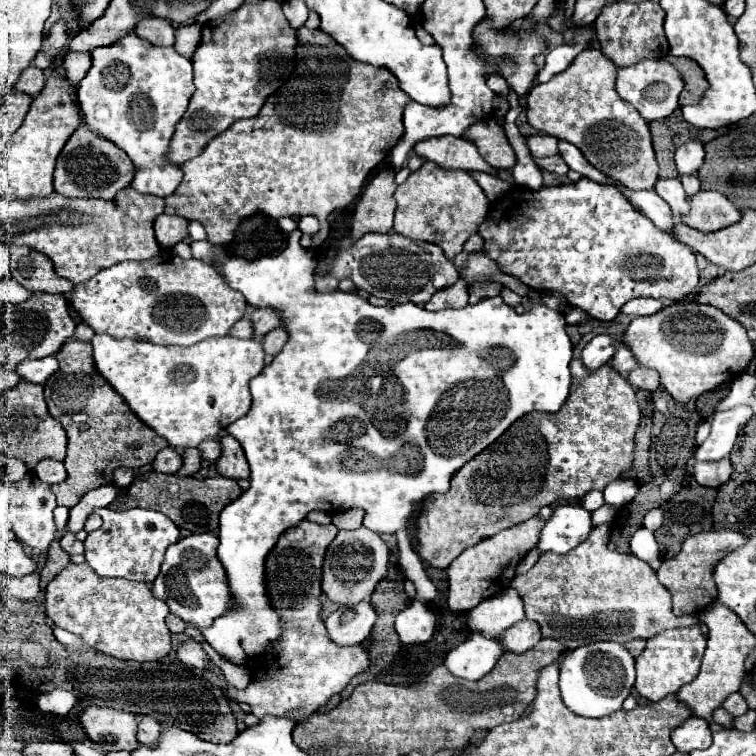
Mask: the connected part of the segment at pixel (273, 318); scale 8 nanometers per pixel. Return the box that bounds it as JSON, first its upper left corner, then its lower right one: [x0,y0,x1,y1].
[251,309,279,337]

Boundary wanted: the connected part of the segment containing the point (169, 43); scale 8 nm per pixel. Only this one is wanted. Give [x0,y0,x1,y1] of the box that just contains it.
[135,19,175,47]

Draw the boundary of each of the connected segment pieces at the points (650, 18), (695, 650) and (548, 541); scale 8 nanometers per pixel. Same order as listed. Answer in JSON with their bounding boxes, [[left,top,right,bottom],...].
[[595,1,669,67],[635,627,705,701],[537,505,593,553]]

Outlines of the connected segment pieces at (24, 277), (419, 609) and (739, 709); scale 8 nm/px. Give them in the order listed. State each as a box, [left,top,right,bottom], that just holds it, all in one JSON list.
[[11,245,73,293],[394,600,437,644],[721,693,749,719]]

